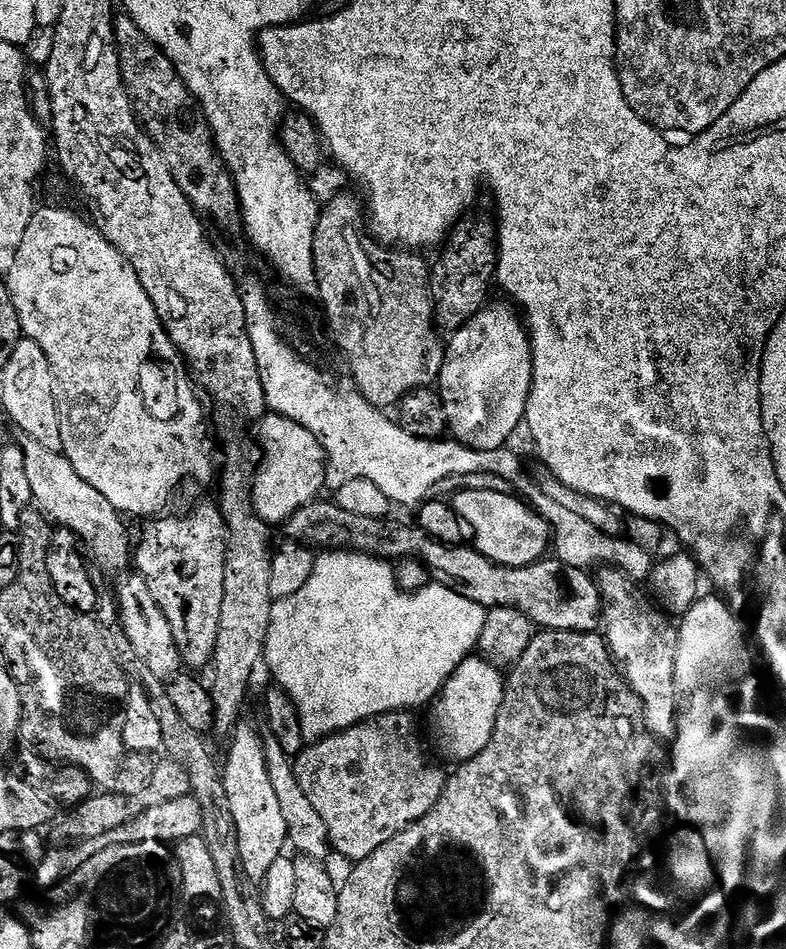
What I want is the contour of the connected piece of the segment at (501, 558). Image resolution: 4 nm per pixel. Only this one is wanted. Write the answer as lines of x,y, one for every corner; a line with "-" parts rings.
492,492
488,500
455,501
454,507
460,519
476,535
474,547
495,564
507,568
521,568
533,564
545,555
550,548
548,524
519,495
507,496
504,492

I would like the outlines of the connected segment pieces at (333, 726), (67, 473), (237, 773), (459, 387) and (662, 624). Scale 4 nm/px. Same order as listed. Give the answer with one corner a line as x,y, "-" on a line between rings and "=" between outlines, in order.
324,550
319,553
314,562
314,574
298,590
298,594
290,594
290,598
282,598
272,605
270,614
270,630
266,634
266,646
264,647
263,663
268,664
268,672
273,676
275,687
288,693
294,706
297,708
298,718
301,722
301,730
305,741
315,742
333,736
335,732
346,730
350,726
360,724
363,720
369,720
375,716
381,716
387,712
402,712
405,710
417,710
423,706
431,705
439,696
444,683
452,677
454,670
458,670
460,663
477,651
482,626
488,617
487,611
478,602
465,602
462,594
454,594
454,590
446,590
446,586
431,582
425,588
418,588
411,592
402,592
395,584
395,570
391,563
379,560
376,556
368,556
364,552
351,550
=
24,433
14,438
24,454
24,469
32,499
41,512
59,527
68,528
83,544
93,565
108,573
119,575
132,560
132,542
122,527
120,514
106,498
73,468
63,453
52,452
=
241,722
231,733
231,740
228,761
222,764
222,775
230,798
230,814
234,814
234,826
238,830
238,854
242,854
242,866
248,879
263,882
270,866
274,866
288,844
286,818
282,818
274,786
270,783
270,772
266,770
264,736
256,733
247,722
=
489,303
470,323
451,333
438,381
438,391
444,400
448,419
448,432
474,450
494,450
509,443
512,431
525,423
524,411
532,389
532,341
528,338
521,313
511,303
503,303
=
601,567
595,573
594,579
600,591
602,635
612,659
618,665
630,690
640,699
648,733
661,742
671,741
676,711
674,666
677,625
673,621
671,624
668,621
671,619
647,595
644,597
640,593
641,585
620,569

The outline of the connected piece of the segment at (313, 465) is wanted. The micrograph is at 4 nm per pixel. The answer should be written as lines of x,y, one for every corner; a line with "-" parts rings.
268,414
259,421
258,427
264,461
260,464
260,472
258,468
254,476
252,504
268,525
283,525
298,510
302,510
302,506
313,503
319,492
325,491
326,457
318,438
314,438
306,426
290,422
290,418

